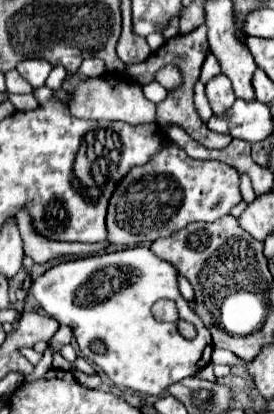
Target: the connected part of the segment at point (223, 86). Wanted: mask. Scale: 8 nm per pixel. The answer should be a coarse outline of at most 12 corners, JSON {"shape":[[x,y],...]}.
{"shape":[[219,73],[205,85],[213,113],[225,113],[235,101],[229,77]]}

